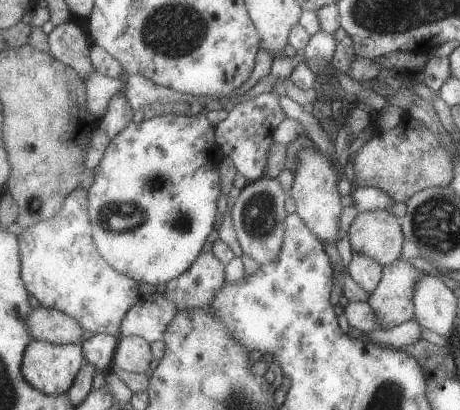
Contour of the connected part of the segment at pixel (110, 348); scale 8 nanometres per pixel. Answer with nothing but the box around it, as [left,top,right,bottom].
[79,334,119,373]

